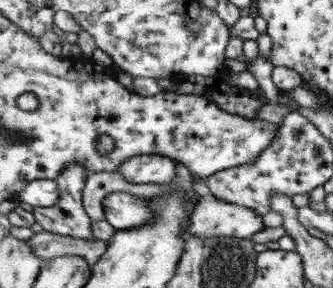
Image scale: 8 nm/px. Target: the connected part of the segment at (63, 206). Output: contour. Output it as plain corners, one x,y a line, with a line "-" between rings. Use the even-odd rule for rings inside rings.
70,165
67,169
63,169
63,173
59,175
56,183
59,185
60,199
57,205
53,207
33,207
33,214
37,218
44,233
49,235
56,233
67,237
76,237
77,239
91,240
94,239
94,230
91,229
90,215
87,214
86,207
83,204
83,191
86,189
87,178
90,175
89,169
83,165

